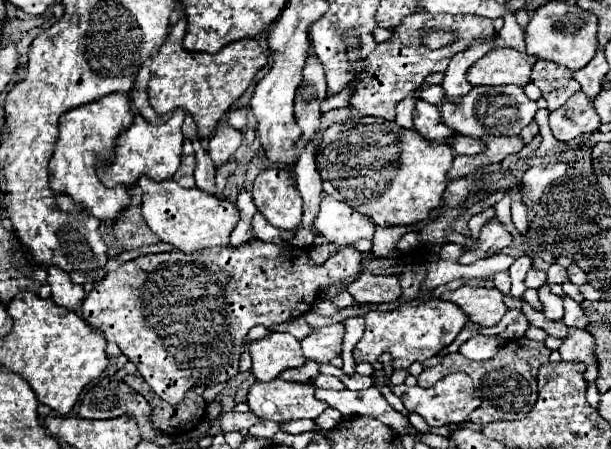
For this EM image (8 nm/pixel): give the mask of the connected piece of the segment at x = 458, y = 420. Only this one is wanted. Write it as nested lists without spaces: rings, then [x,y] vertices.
[[[376,368],[374,370],[374,380],[378,384],[386,384],[390,386],[390,390],[402,400],[402,404],[406,406],[408,412],[416,412],[420,414],[428,426],[448,426],[448,424],[464,424],[468,422],[470,418],[470,412],[476,410],[480,406],[480,398],[474,390],[474,384],[472,384],[472,378],[464,372],[454,372],[454,374],[448,374],[444,376],[442,380],[438,380],[434,386],[430,388],[420,388],[420,386],[406,386],[406,384],[390,384],[390,380],[386,378],[384,370],[382,368]]]

